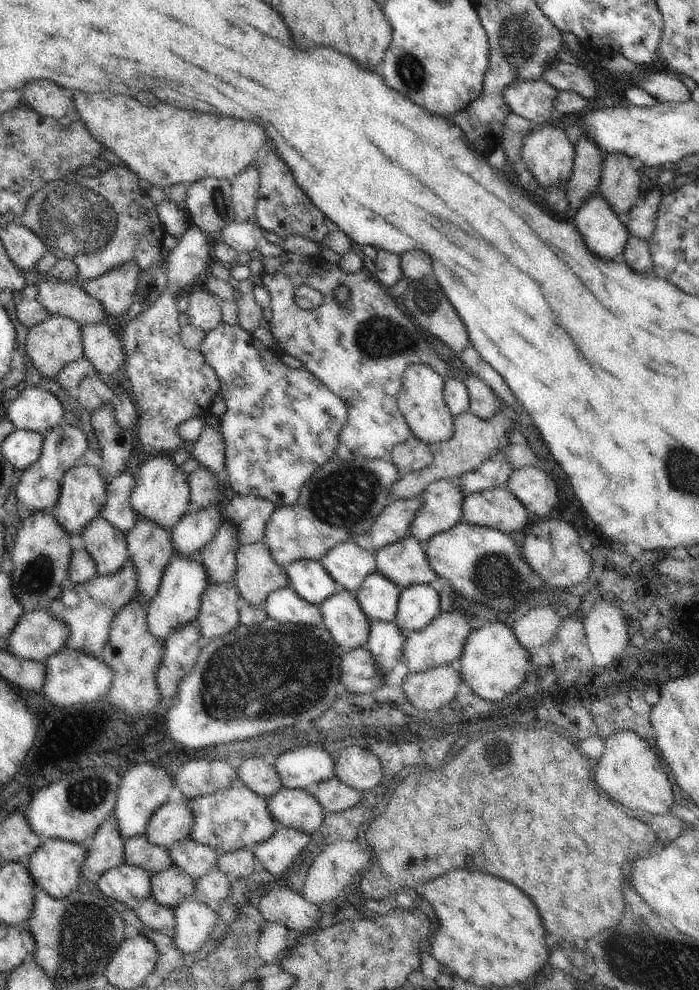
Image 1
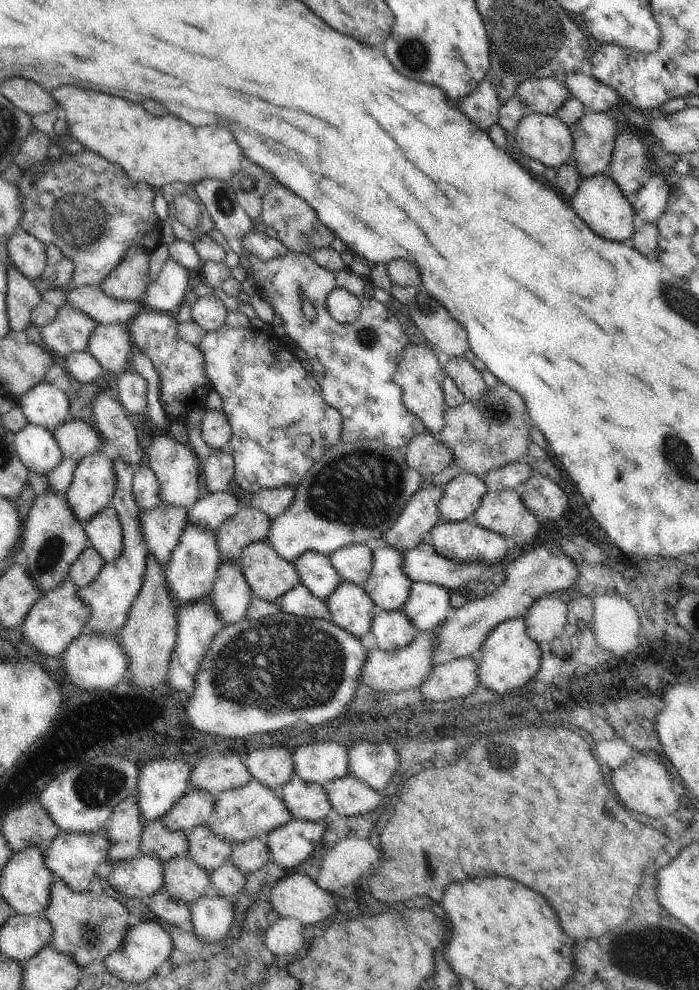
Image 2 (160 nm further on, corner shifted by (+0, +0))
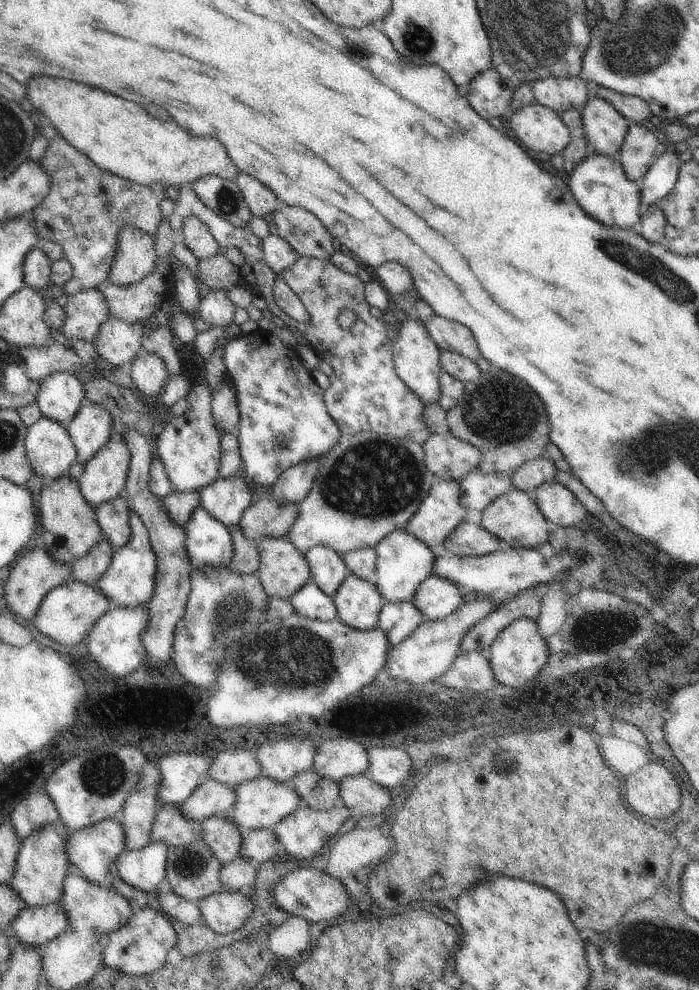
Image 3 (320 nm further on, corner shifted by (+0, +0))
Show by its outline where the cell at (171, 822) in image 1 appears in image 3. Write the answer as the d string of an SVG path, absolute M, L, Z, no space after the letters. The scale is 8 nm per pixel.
M207 777L181 805L185 817L203 823L213 816L224 818L237 801L236 788Z

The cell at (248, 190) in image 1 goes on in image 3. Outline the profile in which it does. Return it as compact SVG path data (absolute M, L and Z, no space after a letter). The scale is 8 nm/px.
M240 173L235 182L255 220L266 221L277 210L279 199L258 180Z

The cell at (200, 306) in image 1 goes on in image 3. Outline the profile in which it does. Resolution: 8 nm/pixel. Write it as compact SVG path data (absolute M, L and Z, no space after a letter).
M210 291L201 300L196 316L213 326L229 326L238 308L228 298L227 291Z

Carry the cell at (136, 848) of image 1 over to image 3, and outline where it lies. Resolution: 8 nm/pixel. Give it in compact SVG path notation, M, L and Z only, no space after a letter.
M163 804L153 822L151 842L165 842L171 851L203 838L203 823L185 817L180 805Z

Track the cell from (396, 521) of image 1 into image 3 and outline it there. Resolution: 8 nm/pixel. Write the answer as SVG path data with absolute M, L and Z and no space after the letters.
M436 480L405 529L434 550L468 514L467 508L460 504L460 496L462 488L458 481Z

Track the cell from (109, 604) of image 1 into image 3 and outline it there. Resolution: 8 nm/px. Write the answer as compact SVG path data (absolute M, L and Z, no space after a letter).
M131 508L131 537L121 548L115 551L111 563L96 587L109 598L111 608L135 607L147 603L155 589L157 558L152 550L149 532L137 512Z

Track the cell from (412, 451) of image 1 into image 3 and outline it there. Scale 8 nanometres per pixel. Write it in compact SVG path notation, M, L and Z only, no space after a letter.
M446 432L442 435L432 435L424 442L424 462L426 468L435 475L436 480L454 480L462 481L466 474L476 471L478 464L482 462L482 452L478 448L474 448L472 444L452 436L451 432Z

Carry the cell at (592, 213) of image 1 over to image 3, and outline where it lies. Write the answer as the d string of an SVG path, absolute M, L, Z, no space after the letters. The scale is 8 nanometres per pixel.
M589 152L586 160L582 160L570 174L568 178L568 186L572 190L572 194L576 196L578 204L596 220L600 220L602 224L608 224L612 228L618 230L630 230L637 228L641 220L641 185L639 181L632 182L628 180L628 176L624 174L624 168L618 160L619 152L614 156L600 156Z

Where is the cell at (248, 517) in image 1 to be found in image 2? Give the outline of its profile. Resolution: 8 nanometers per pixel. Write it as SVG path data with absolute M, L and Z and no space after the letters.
M284 485L276 489L260 489L252 497L250 507L261 510L274 520L294 502L296 493L296 485Z

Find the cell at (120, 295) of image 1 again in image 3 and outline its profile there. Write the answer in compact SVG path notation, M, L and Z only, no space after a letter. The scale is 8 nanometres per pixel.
M126 225L120 231L116 258L109 280L116 286L132 286L144 280L156 268L155 238L144 230Z

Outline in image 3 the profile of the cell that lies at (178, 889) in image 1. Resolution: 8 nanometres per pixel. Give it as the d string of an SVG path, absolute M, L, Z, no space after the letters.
M202 838L189 845L179 846L169 851L165 877L172 885L174 893L199 902L214 893L220 892L220 890L224 890L220 876L222 867L222 862L216 858L216 855L213 855L212 849Z

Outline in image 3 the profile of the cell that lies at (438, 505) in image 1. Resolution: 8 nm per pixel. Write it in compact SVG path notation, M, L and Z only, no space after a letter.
M473 471L466 474L464 480L459 483L462 488L460 504L468 511L482 512L498 496L514 489L510 473L482 474L482 472Z

